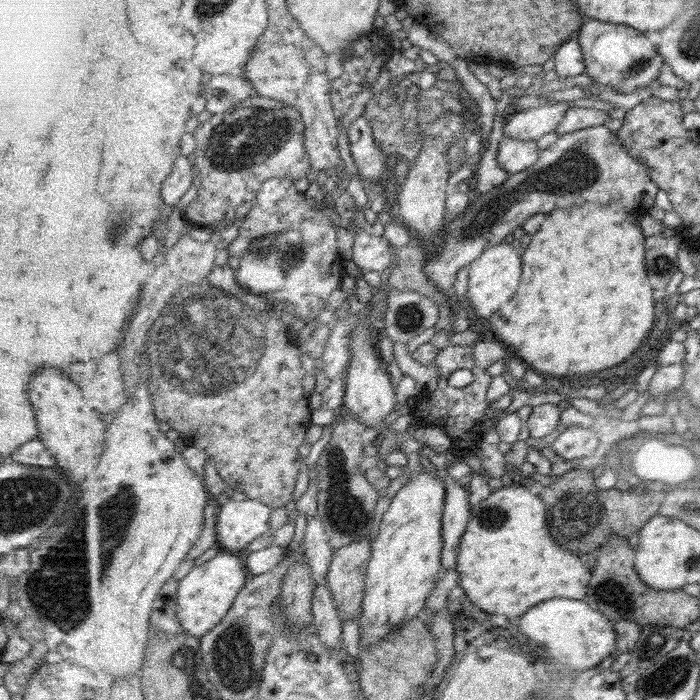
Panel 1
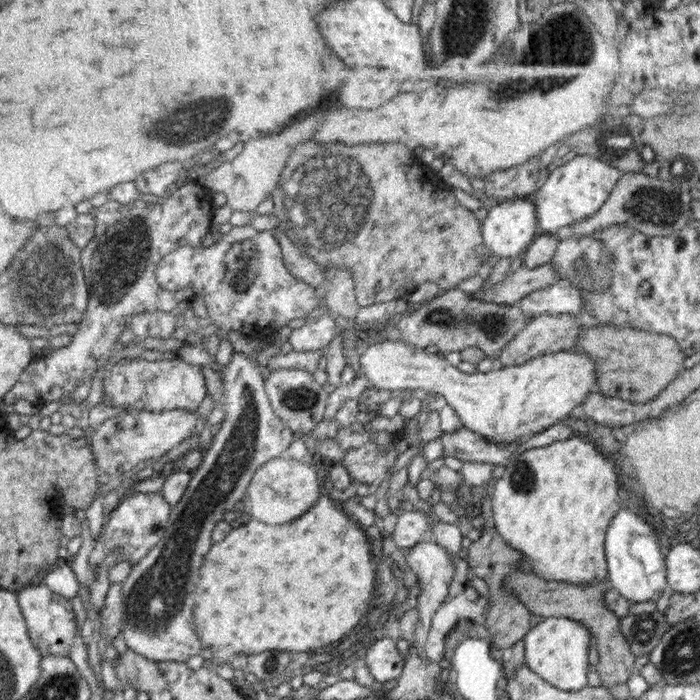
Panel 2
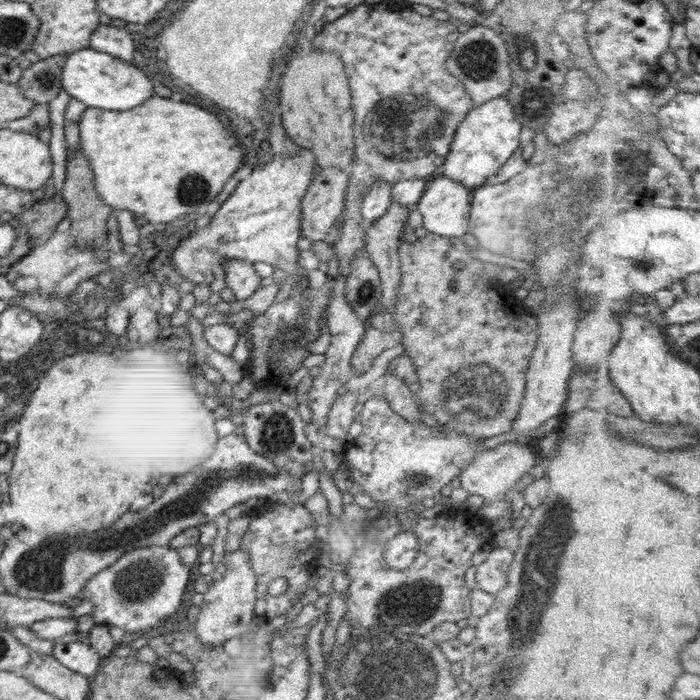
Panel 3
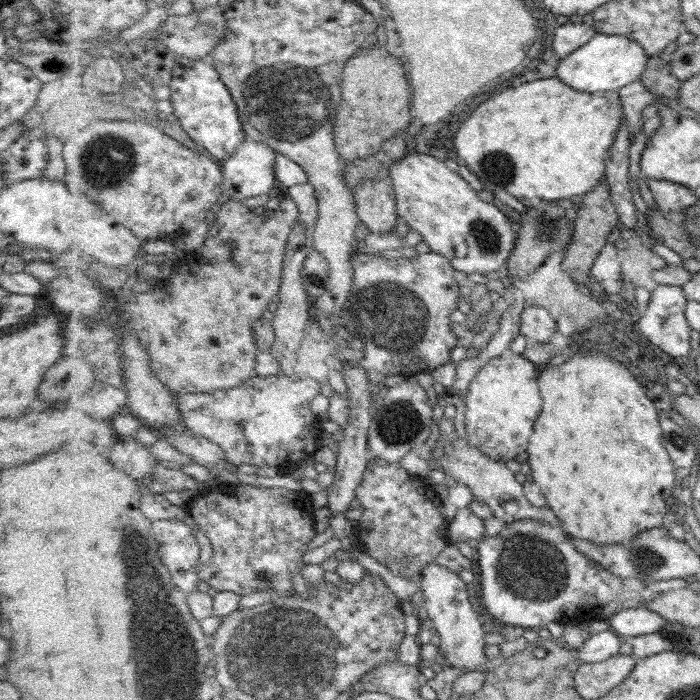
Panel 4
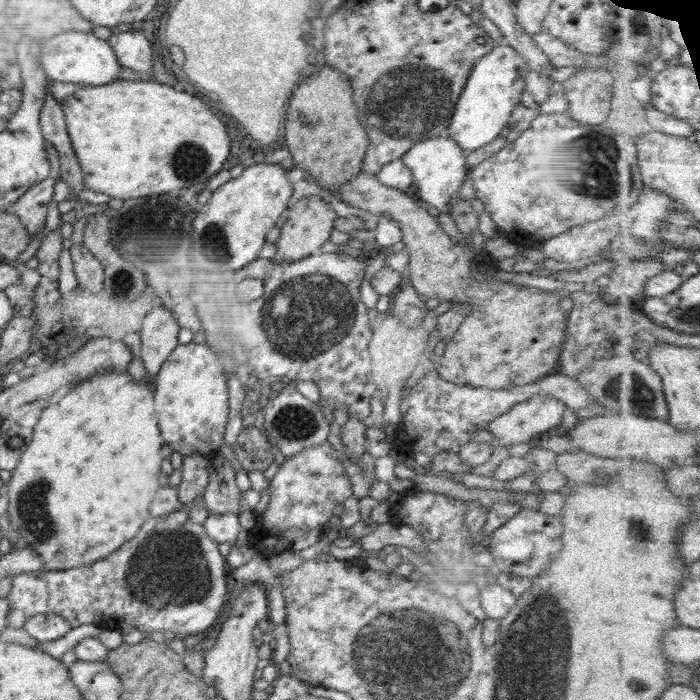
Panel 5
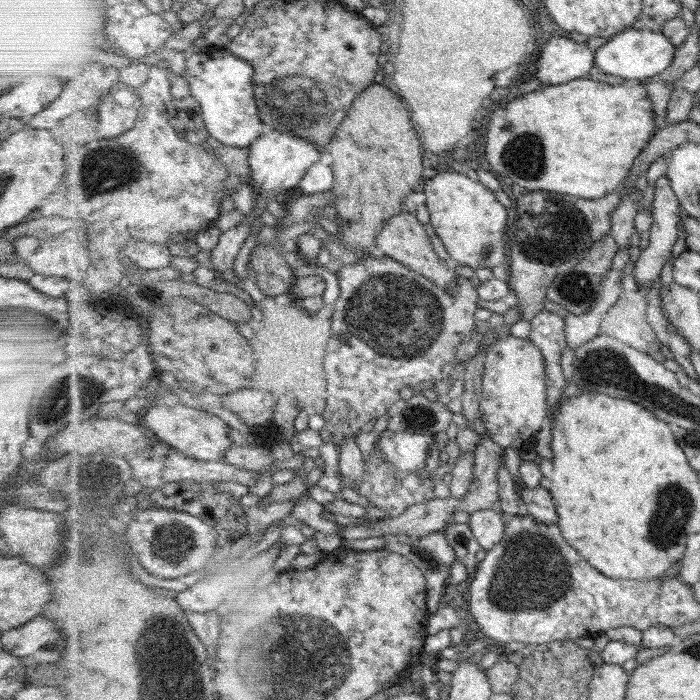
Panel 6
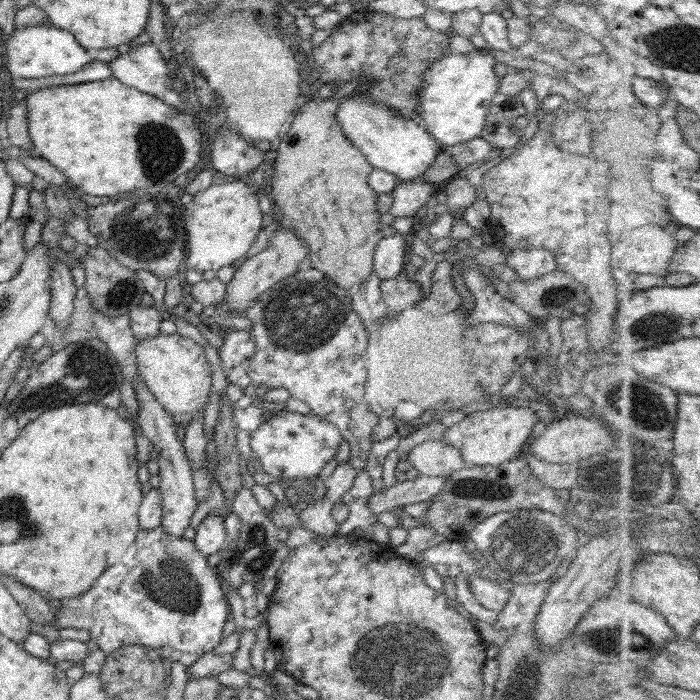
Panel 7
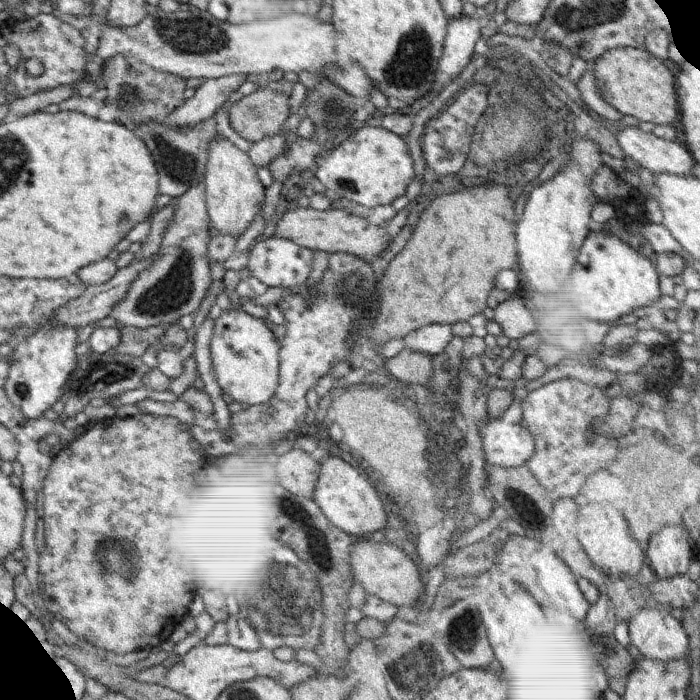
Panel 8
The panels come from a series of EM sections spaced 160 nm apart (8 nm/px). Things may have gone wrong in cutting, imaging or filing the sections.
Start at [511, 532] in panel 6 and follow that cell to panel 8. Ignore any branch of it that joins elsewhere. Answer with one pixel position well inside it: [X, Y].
[43, 358]

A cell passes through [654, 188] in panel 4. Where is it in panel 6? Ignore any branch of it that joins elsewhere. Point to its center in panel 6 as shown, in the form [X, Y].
[663, 233]

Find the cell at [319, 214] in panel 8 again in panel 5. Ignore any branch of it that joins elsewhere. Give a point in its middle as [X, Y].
[310, 224]

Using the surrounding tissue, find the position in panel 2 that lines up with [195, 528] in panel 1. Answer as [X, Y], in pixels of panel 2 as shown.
[508, 174]

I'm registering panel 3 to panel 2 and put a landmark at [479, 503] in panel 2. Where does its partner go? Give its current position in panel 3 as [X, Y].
[176, 240]

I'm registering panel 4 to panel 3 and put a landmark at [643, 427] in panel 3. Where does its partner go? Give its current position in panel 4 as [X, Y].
[31, 393]

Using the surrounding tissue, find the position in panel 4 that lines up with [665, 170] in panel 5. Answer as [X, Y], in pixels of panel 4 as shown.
[34, 170]

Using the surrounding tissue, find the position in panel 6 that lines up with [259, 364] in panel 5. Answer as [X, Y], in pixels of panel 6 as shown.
[440, 364]

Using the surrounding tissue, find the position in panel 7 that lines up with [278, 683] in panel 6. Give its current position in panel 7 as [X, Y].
[421, 683]

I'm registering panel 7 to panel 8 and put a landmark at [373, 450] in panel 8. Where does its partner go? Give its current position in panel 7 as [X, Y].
[446, 387]

